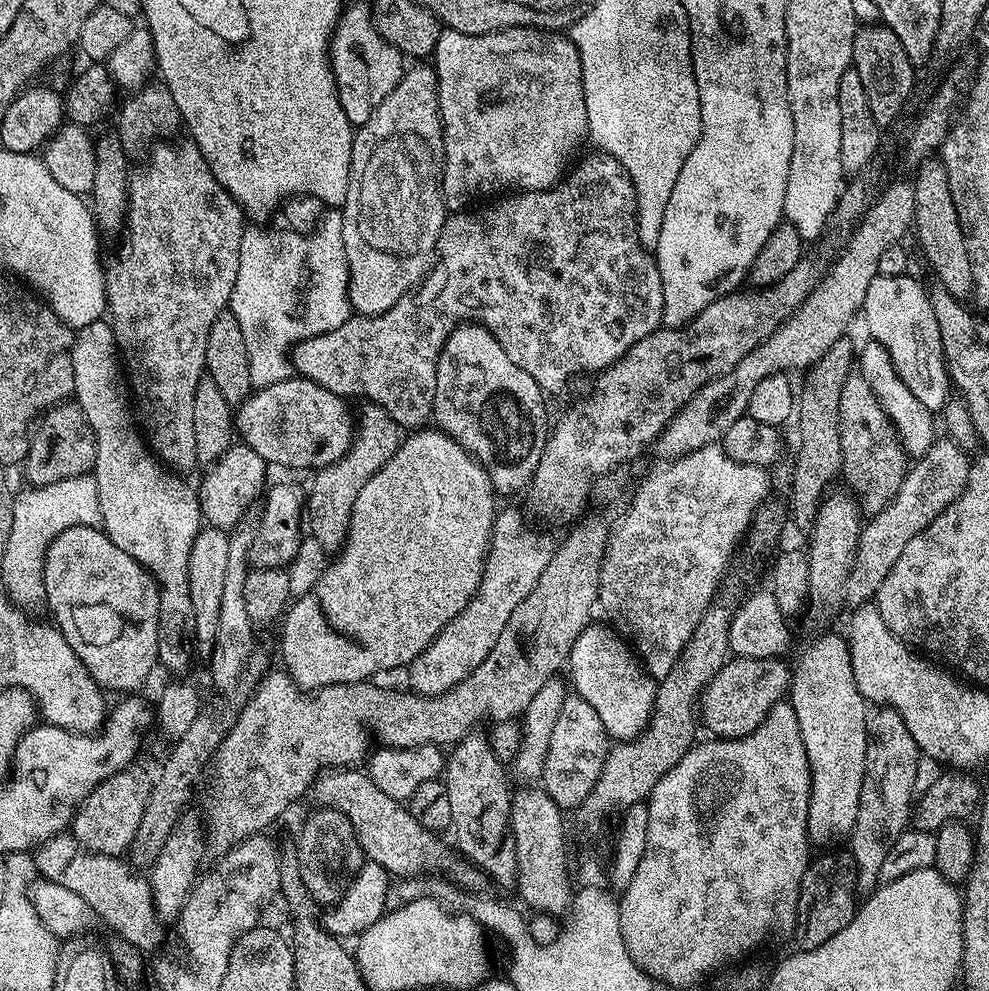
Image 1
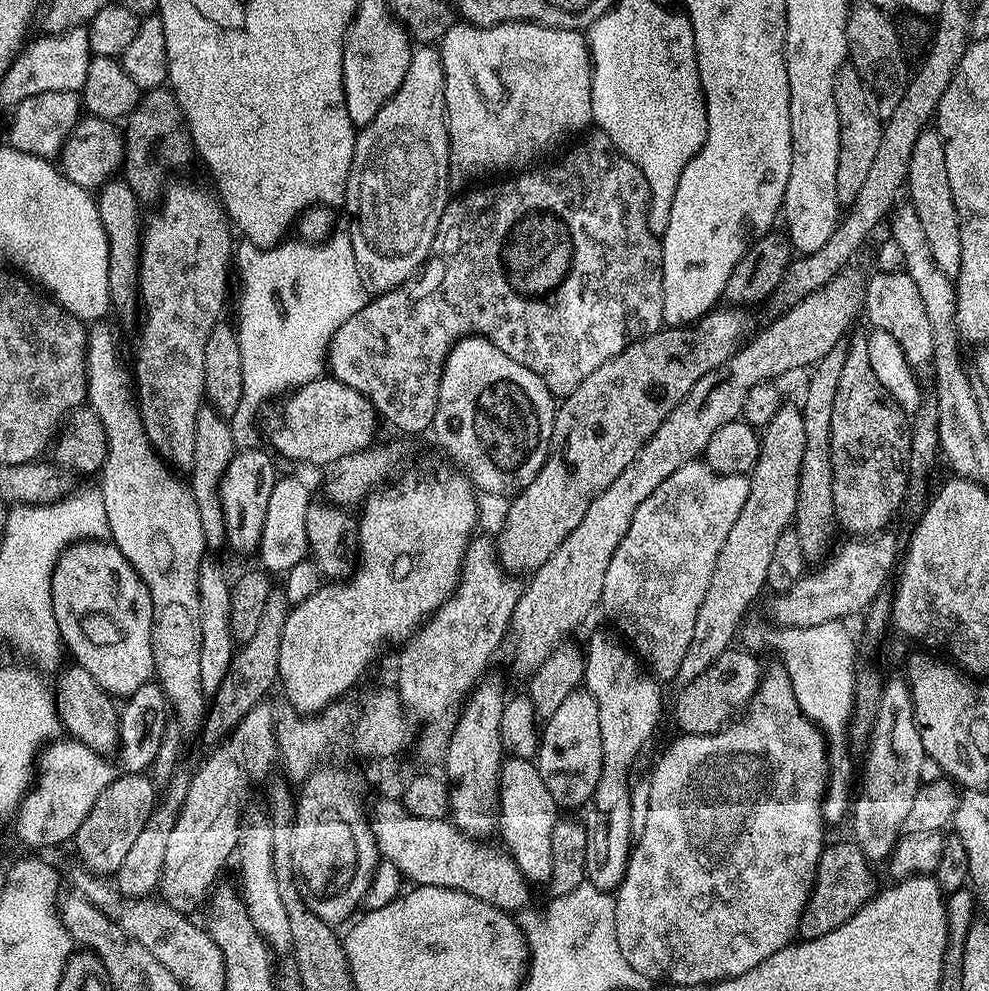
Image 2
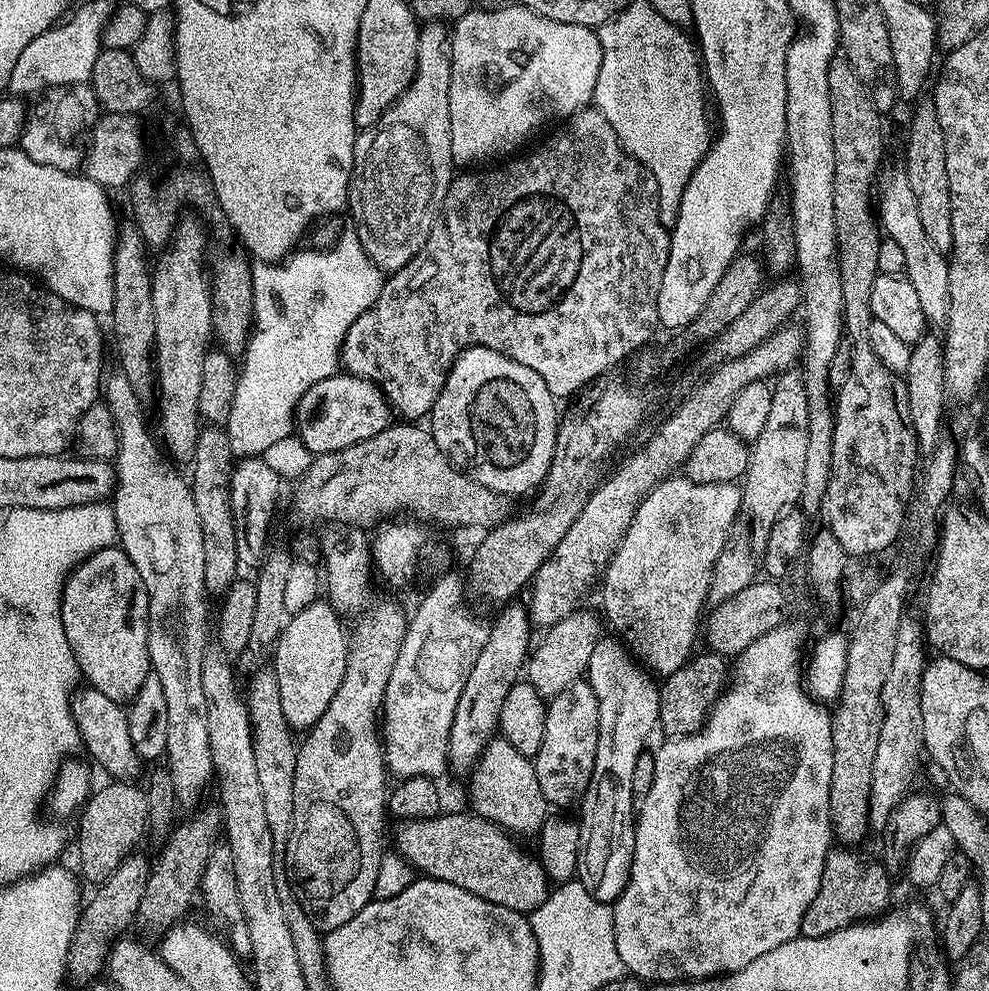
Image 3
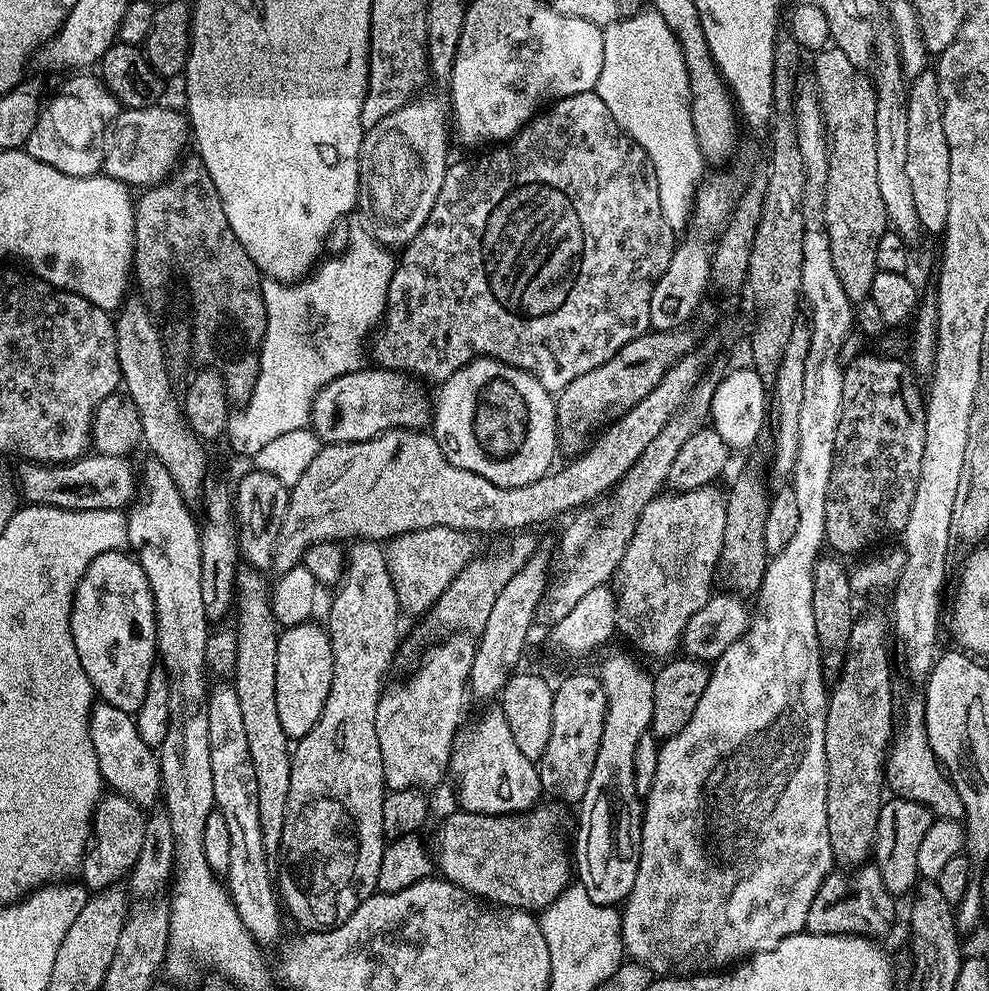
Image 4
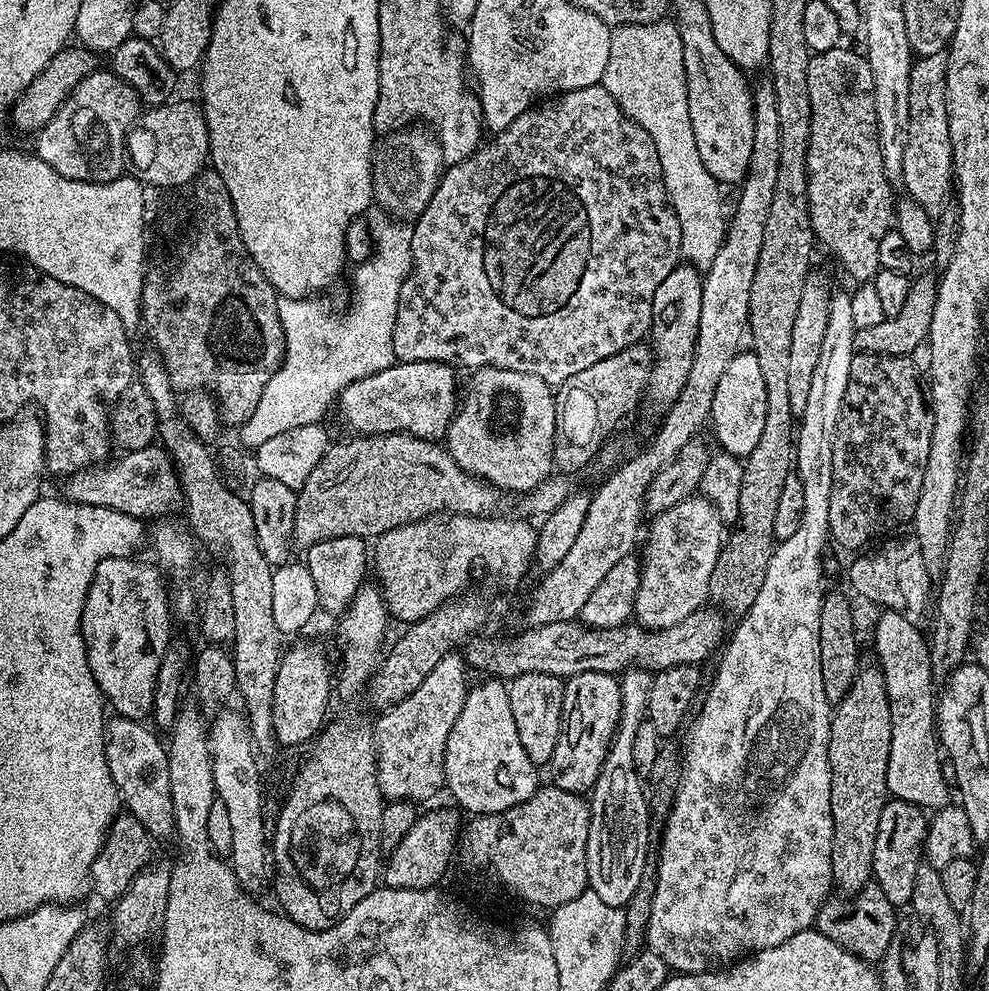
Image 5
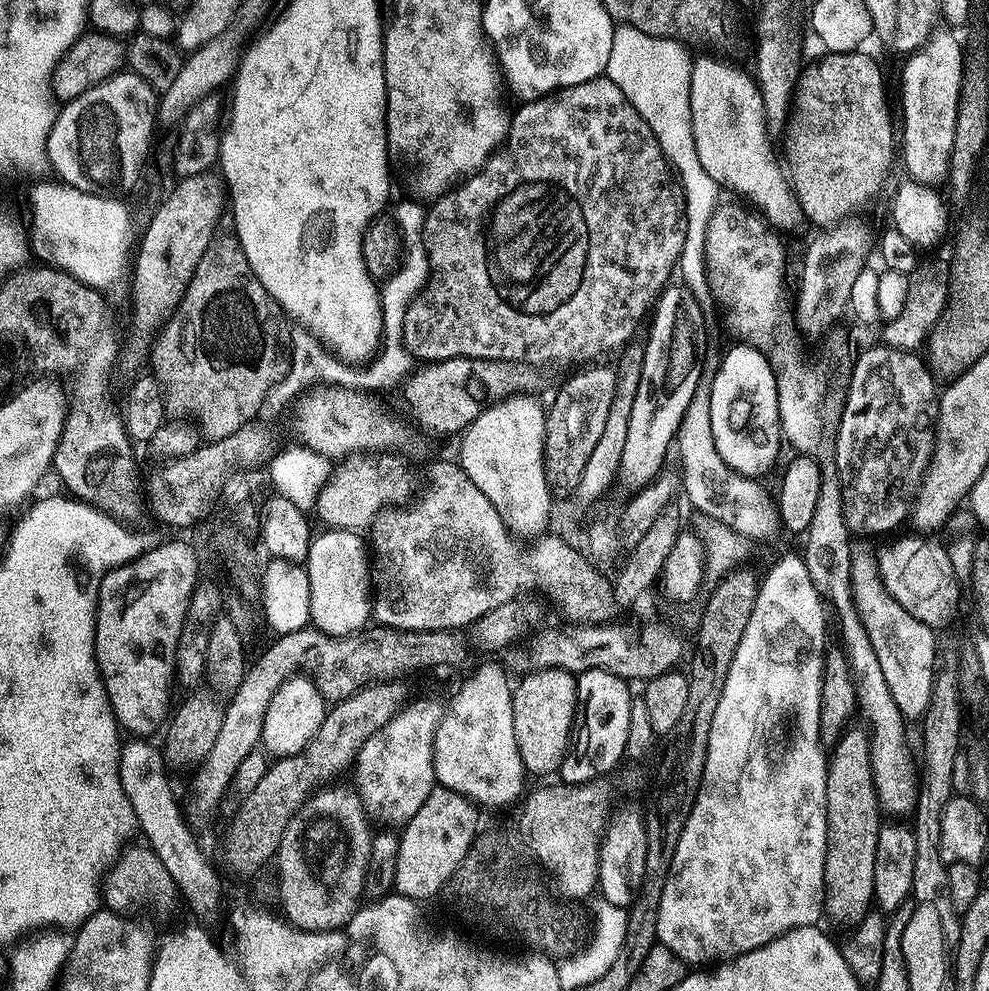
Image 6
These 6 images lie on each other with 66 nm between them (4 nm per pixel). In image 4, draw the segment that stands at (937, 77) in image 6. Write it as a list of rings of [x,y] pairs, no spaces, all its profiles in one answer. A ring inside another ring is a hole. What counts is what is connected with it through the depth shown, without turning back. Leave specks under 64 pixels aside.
[[[927,70],[908,88],[907,159],[906,173],[910,178],[918,222],[925,233],[943,233],[946,228],[946,210],[950,210],[950,146],[946,146],[946,130],[942,126],[942,98],[935,71]]]

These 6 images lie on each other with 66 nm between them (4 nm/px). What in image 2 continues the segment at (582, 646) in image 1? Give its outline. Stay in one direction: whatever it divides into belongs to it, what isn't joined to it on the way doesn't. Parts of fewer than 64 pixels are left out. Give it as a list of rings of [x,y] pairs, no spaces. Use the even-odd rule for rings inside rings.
[[[594,633],[588,640],[588,649],[585,647],[582,652],[582,684],[594,702],[598,702],[598,730],[602,732],[600,777],[592,799],[582,812],[582,823],[587,831],[585,874],[587,883],[605,890],[619,888],[626,874],[628,857],[632,855],[634,833],[630,830],[628,767],[660,724],[661,688],[656,677],[642,667],[641,661],[612,636]]]

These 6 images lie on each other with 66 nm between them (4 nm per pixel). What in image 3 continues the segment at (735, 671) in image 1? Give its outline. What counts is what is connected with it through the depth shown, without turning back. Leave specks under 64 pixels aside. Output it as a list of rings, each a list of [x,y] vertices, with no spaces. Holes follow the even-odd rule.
[[[711,650],[693,655],[674,674],[663,677],[660,690],[659,731],[665,737],[689,736],[704,727],[708,713],[716,705],[716,699],[722,695],[730,683],[730,664],[725,657]]]

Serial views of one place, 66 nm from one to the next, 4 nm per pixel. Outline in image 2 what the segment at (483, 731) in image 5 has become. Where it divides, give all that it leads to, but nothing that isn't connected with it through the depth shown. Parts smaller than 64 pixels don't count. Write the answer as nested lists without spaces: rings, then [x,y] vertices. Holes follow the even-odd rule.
[[[505,759],[499,773],[498,836],[504,839],[503,847],[532,886],[547,885],[551,878],[551,834],[557,821],[556,803],[554,798],[550,798],[550,790],[546,790],[546,782],[542,782],[535,763],[532,760]]]

